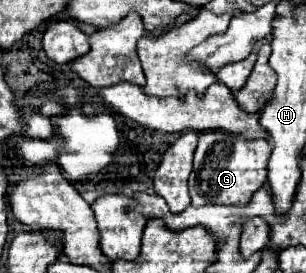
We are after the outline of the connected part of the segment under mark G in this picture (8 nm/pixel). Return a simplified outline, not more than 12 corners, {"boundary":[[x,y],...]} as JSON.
{"boundary":[[201,133],[191,205],[247,205],[271,143]]}

